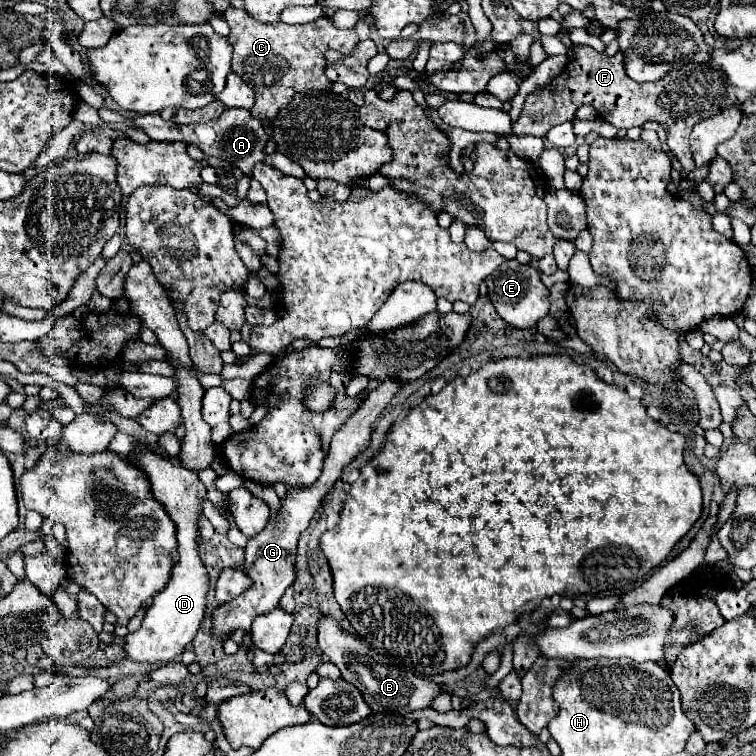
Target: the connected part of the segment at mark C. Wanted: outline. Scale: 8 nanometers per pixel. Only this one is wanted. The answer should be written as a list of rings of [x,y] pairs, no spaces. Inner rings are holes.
[[[229,7],[223,13],[225,21],[231,27],[229,33],[229,41],[233,45],[233,71],[249,85],[253,85],[255,89],[255,105],[251,109],[253,117],[259,117],[261,121],[265,119],[273,119],[277,115],[277,109],[281,109],[281,105],[289,103],[289,99],[293,97],[293,93],[297,91],[305,91],[305,89],[331,89],[331,81],[325,75],[325,57],[323,51],[327,47],[337,49],[341,53],[353,53],[357,49],[359,37],[357,33],[353,33],[353,29],[337,29],[329,17],[319,17],[317,21],[305,23],[305,25],[287,25],[283,21],[275,23],[275,25],[261,25],[257,21],[253,21],[249,15],[245,15],[243,9],[235,9]]]

